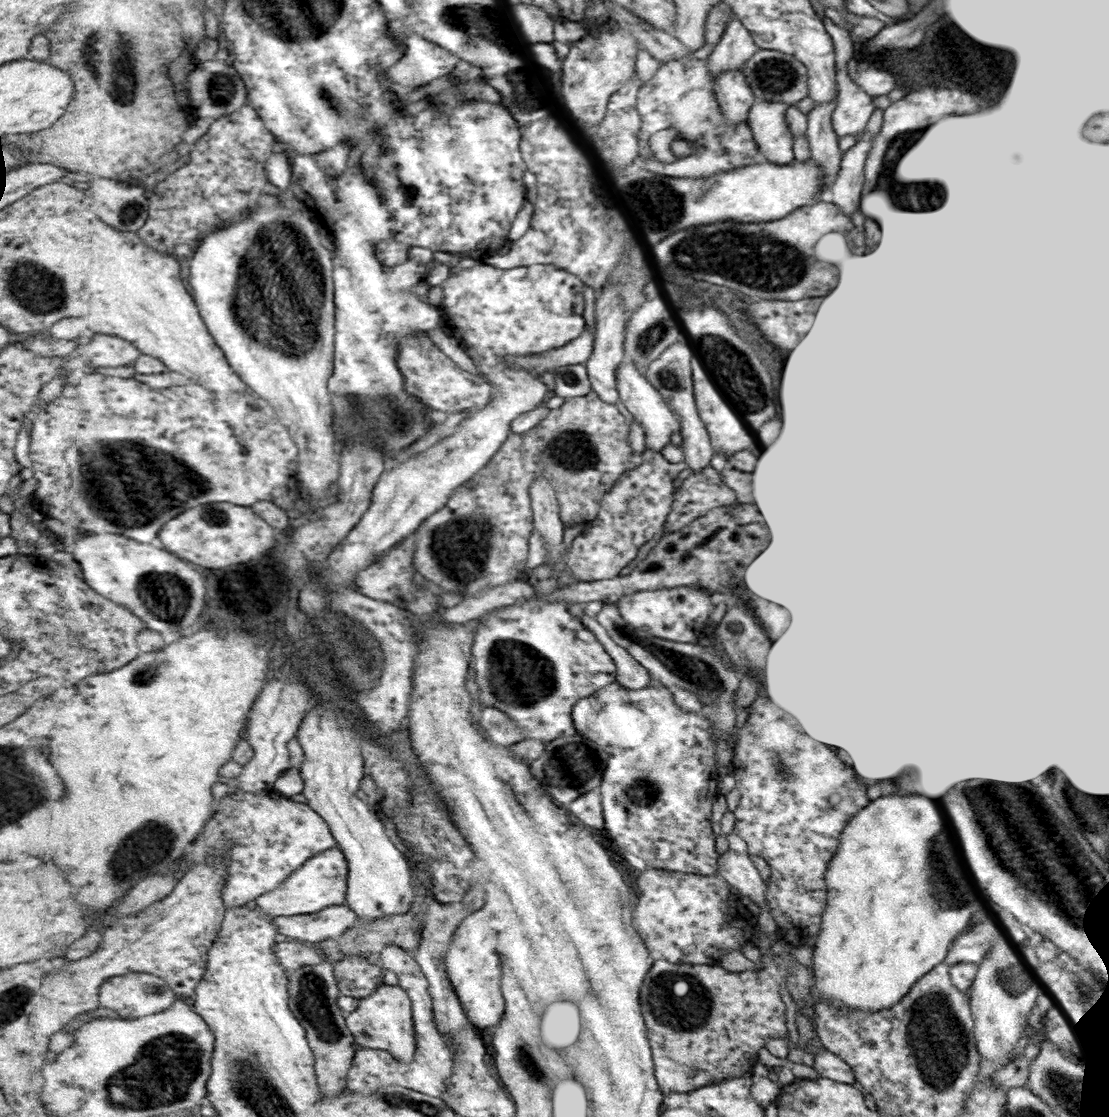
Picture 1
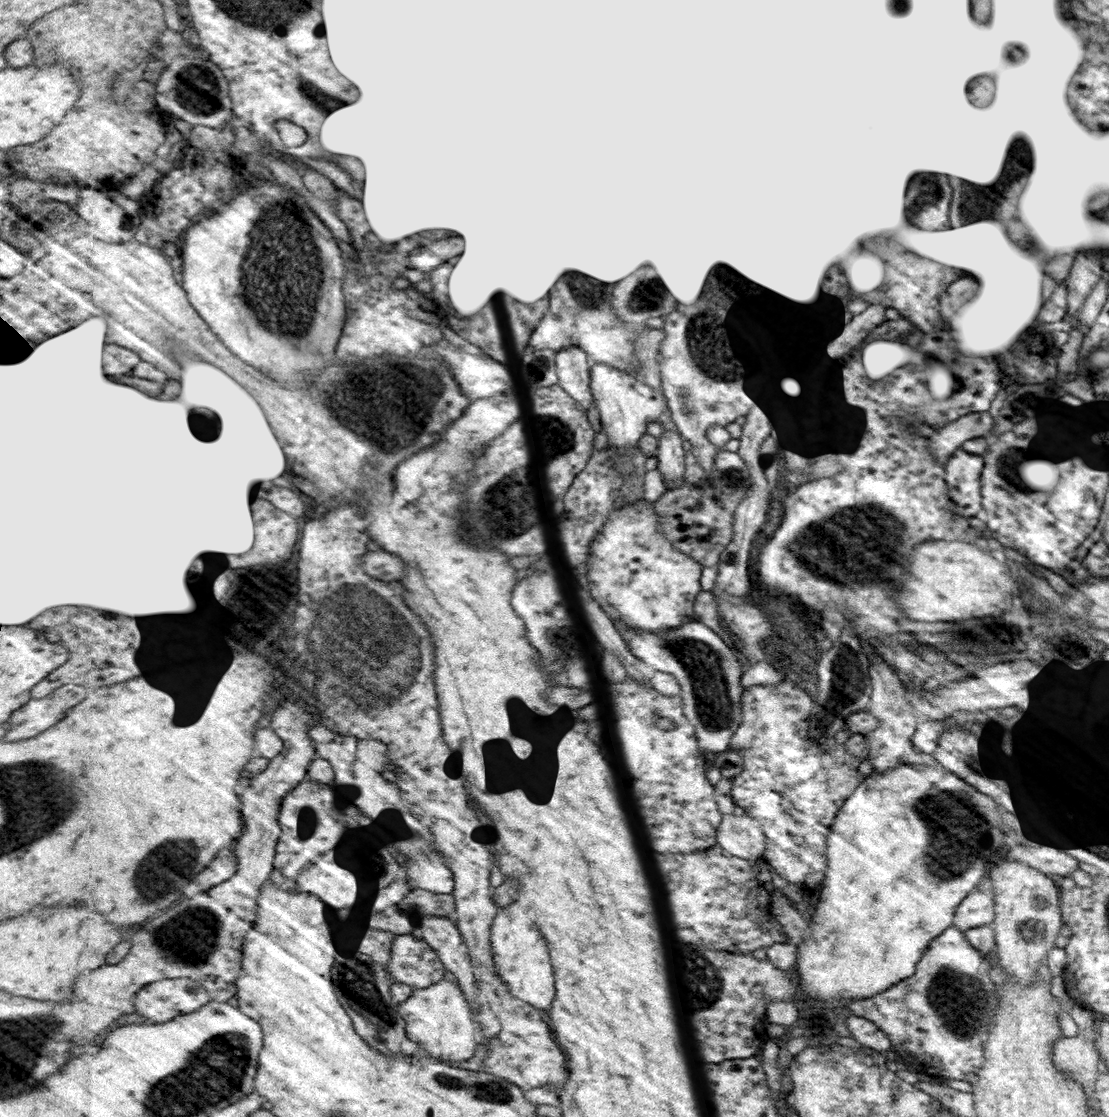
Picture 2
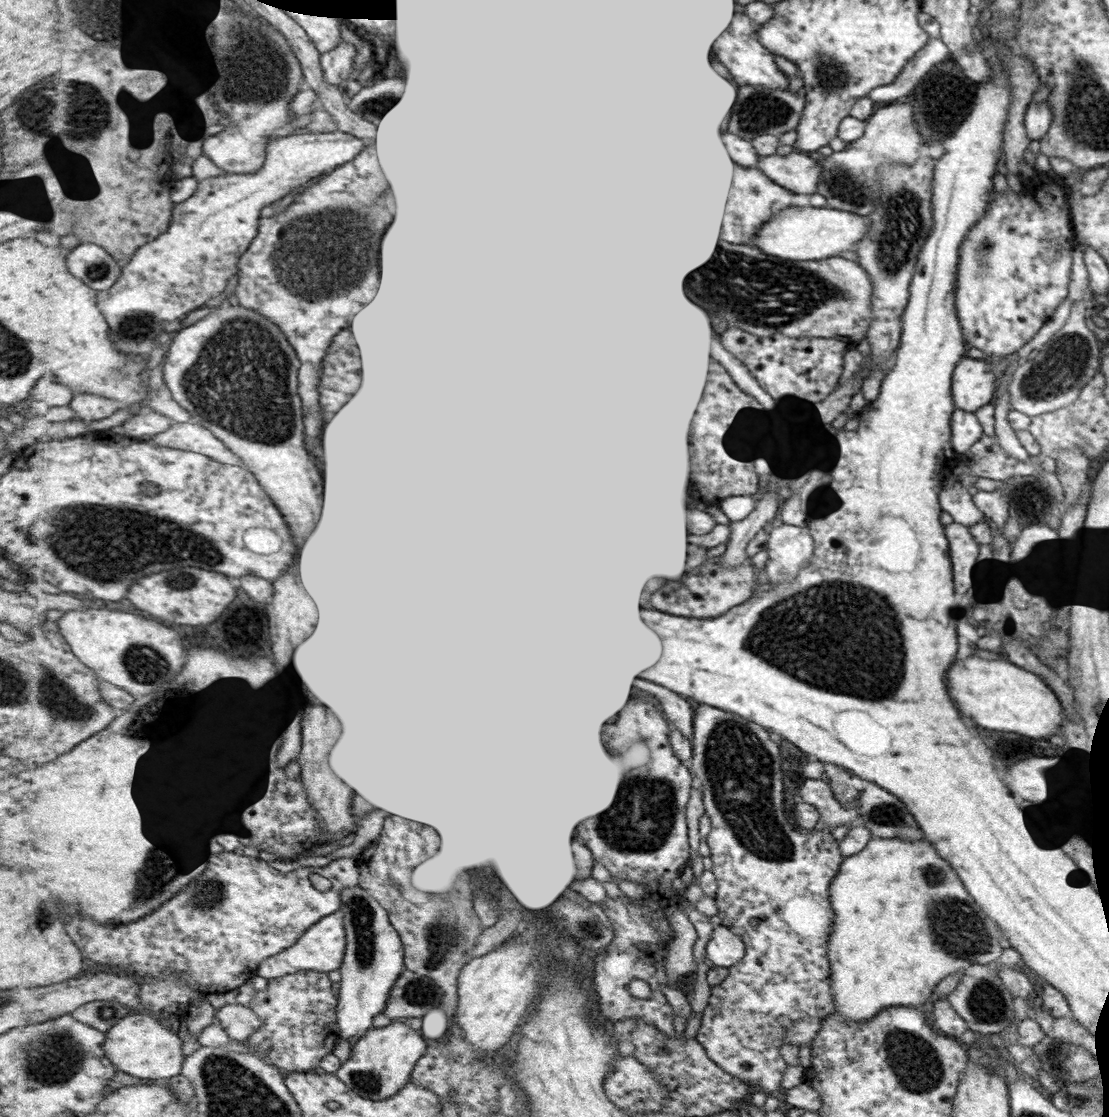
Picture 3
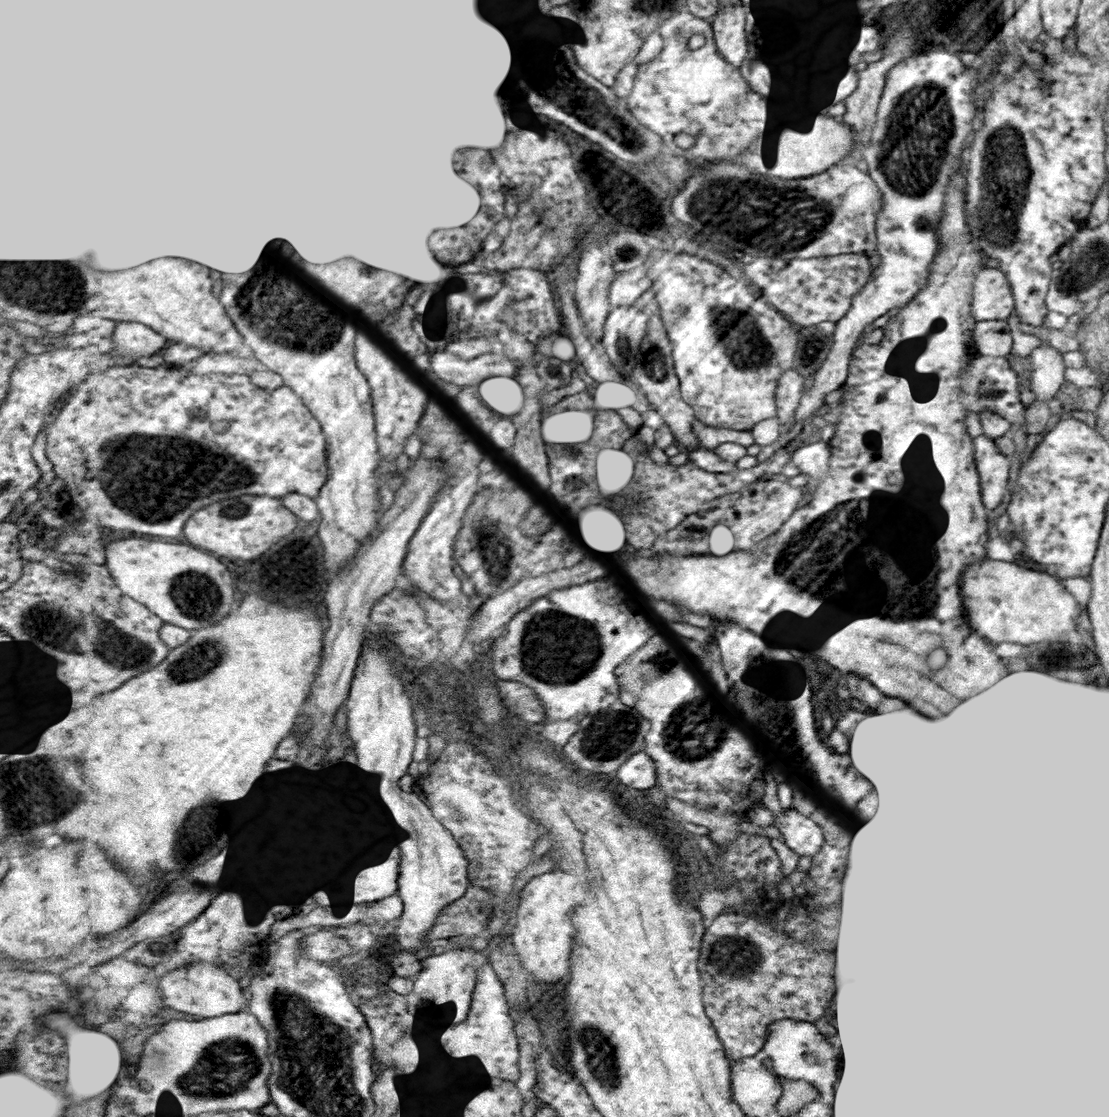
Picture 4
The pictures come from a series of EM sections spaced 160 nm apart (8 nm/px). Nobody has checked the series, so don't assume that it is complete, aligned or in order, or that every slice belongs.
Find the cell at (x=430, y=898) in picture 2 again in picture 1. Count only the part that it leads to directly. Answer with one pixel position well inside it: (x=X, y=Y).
(x=364, y=938)

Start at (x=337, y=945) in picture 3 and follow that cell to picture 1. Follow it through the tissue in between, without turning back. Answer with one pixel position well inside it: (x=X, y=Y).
(x=323, y=883)

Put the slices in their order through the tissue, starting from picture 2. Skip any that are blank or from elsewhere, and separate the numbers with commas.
2, 1, 4, 3

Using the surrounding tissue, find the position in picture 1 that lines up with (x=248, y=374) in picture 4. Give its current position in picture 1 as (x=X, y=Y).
(x=230, y=389)

